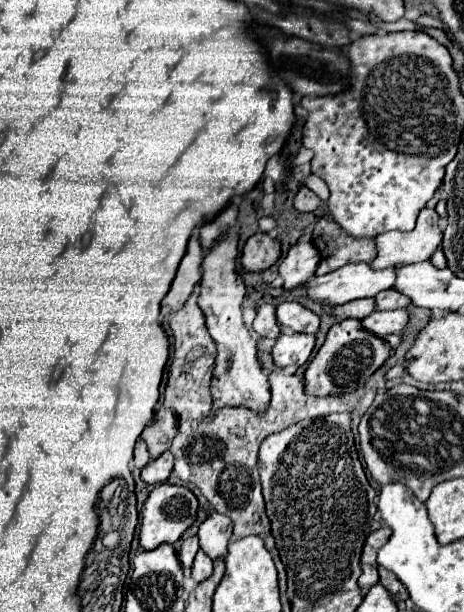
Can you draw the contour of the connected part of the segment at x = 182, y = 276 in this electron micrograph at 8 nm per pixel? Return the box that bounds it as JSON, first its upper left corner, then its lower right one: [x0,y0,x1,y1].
[164,231,204,311]

